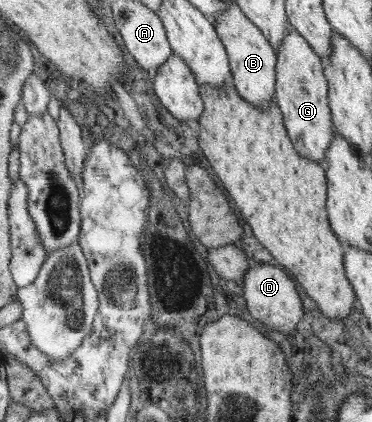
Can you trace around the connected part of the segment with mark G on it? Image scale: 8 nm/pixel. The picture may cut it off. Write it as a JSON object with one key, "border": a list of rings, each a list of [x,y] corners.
{"border":[[[290,27],[282,50],[277,52],[277,94],[275,99],[285,116],[289,136],[298,147],[298,155],[325,167],[325,153],[332,139],[329,101],[326,99],[326,78],[322,75],[318,55],[306,44],[304,37]]]}

